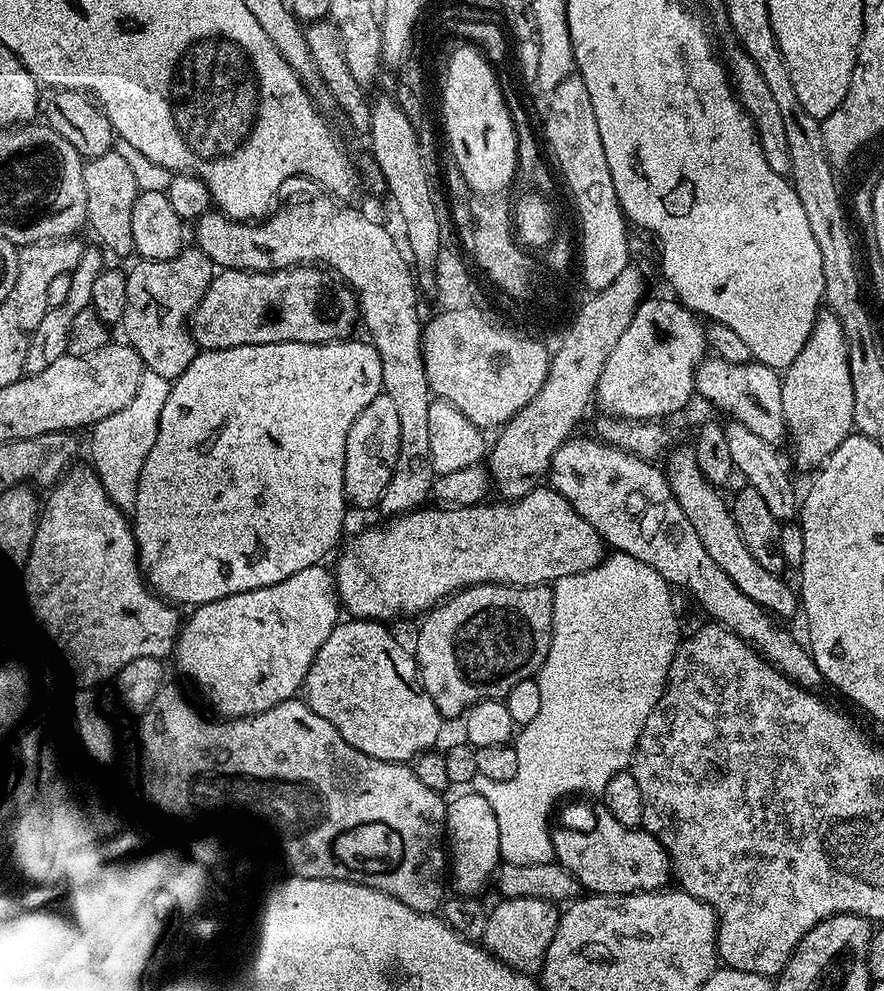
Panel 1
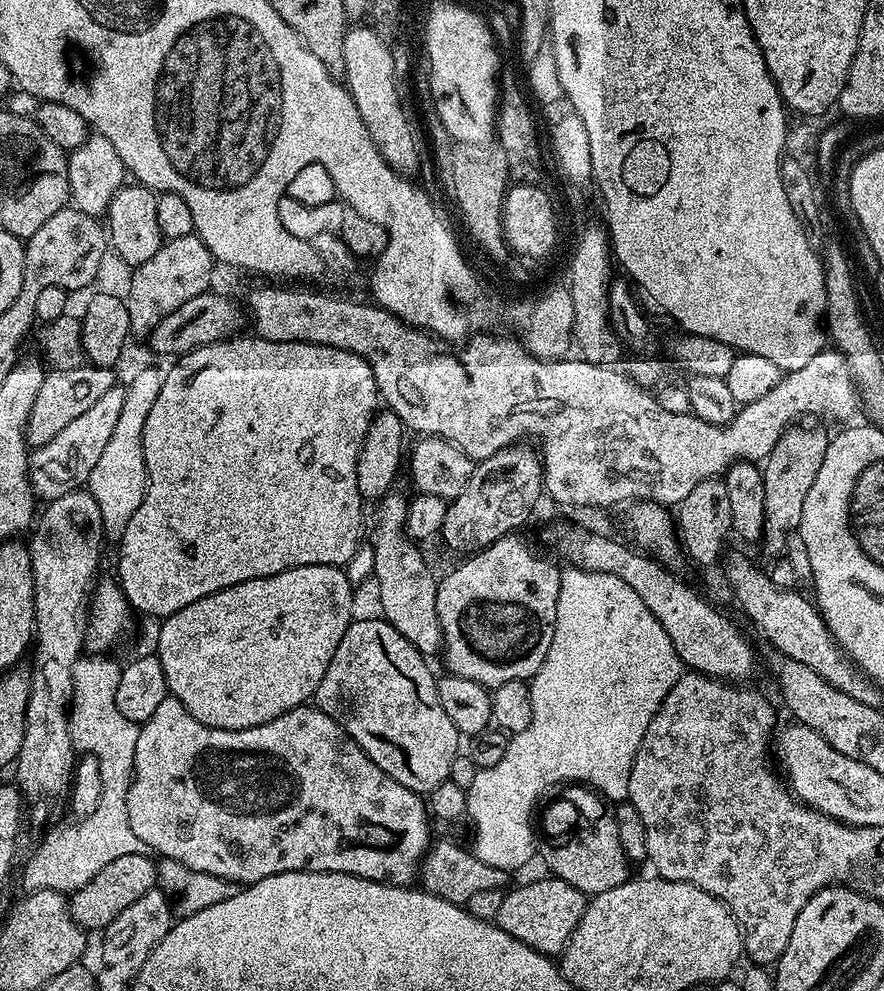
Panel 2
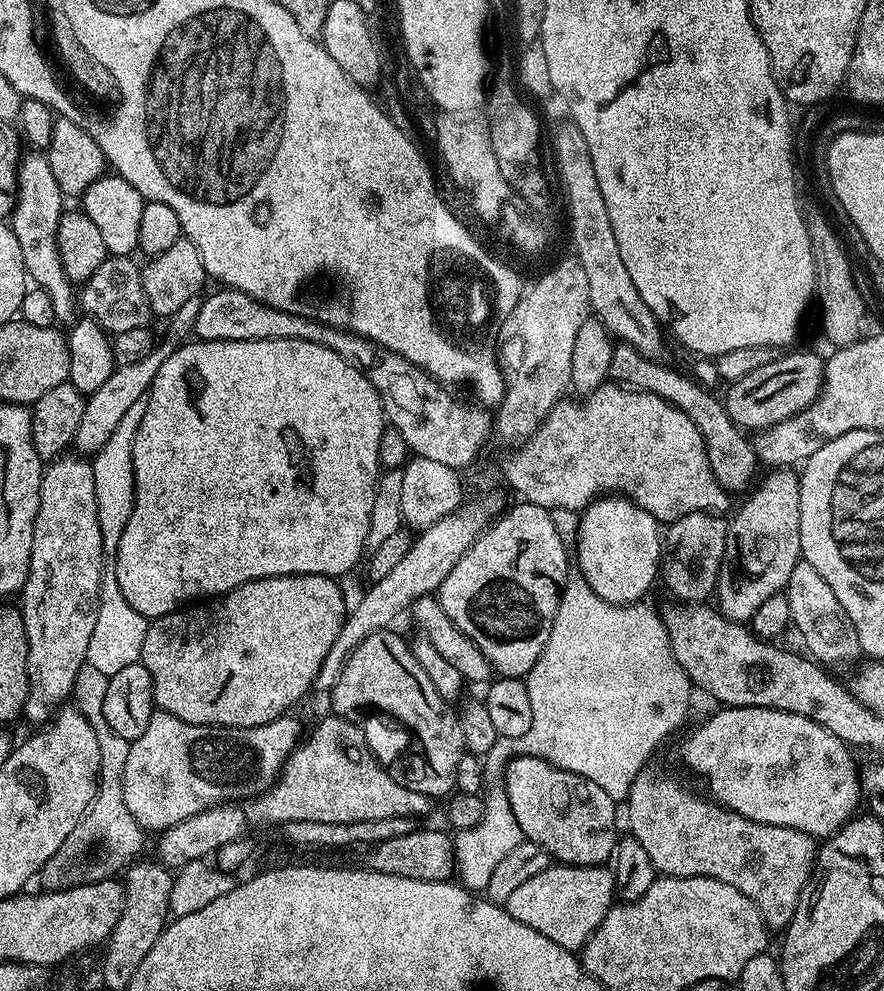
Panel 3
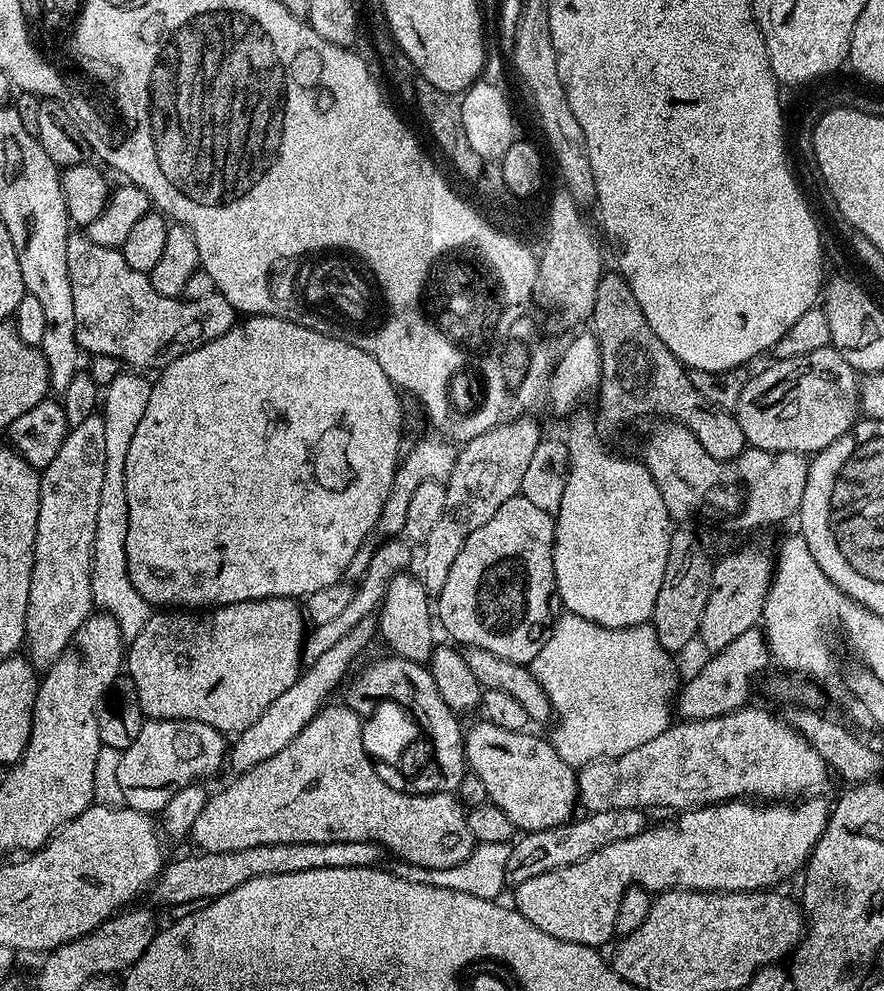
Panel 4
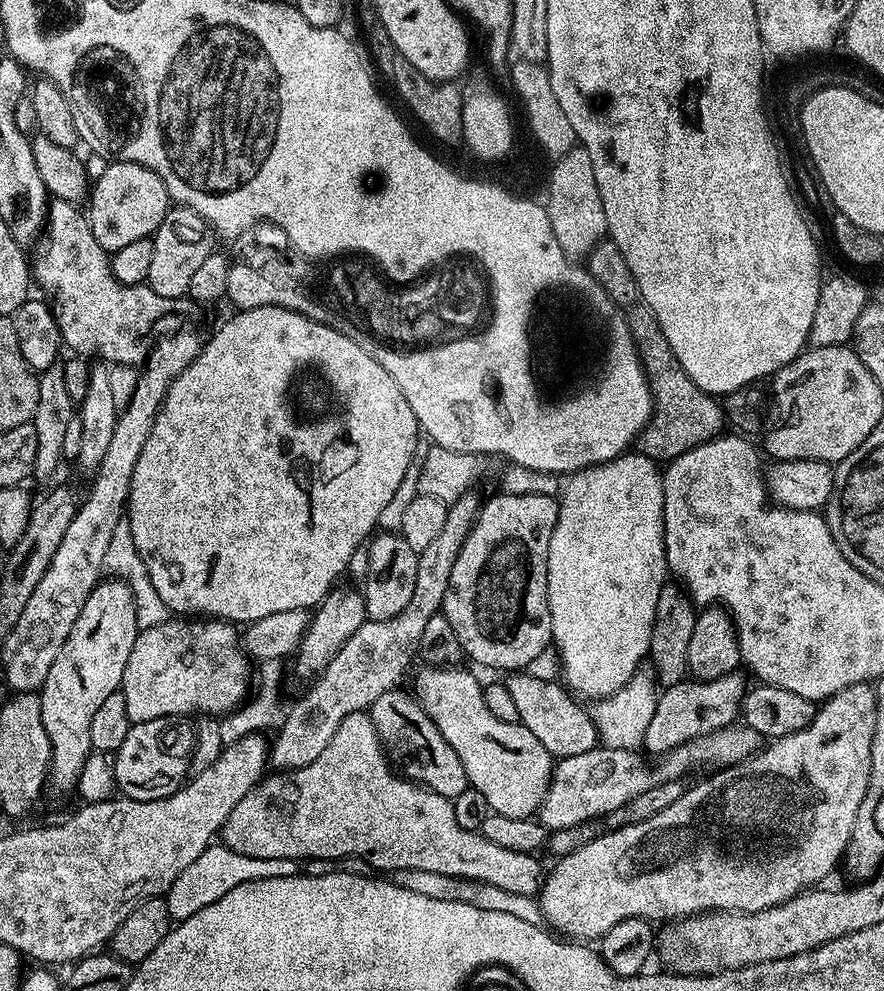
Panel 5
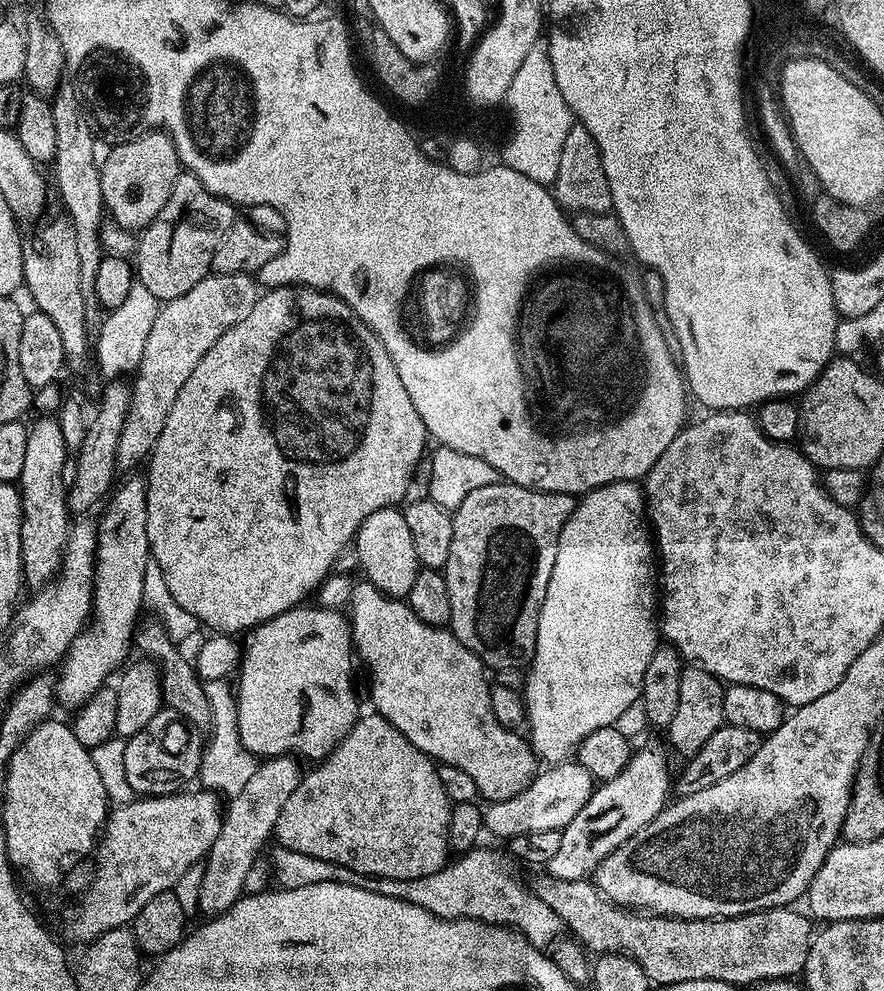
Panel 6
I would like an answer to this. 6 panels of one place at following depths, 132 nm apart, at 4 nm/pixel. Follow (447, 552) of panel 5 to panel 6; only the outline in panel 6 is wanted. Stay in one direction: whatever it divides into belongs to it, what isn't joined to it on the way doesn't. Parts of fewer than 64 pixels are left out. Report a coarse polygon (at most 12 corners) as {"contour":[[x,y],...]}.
{"contour":[[291,756],[260,762],[222,812],[198,909],[221,916],[298,790]]}

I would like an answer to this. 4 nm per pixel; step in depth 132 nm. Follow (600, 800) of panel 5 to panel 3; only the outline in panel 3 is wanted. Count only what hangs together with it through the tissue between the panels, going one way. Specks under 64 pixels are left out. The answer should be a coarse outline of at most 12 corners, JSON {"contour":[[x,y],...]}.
{"contour":[[730,708],[680,744],[742,818],[836,835],[853,749],[802,714]]}

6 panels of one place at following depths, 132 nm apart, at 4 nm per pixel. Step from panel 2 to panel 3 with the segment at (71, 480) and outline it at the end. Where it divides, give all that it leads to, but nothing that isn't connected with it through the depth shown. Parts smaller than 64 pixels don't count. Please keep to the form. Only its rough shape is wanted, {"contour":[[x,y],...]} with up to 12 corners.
{"contour":[[201,295],[168,318],[166,339],[116,367],[85,399],[74,441],[94,454],[145,399],[159,367],[195,333]]}

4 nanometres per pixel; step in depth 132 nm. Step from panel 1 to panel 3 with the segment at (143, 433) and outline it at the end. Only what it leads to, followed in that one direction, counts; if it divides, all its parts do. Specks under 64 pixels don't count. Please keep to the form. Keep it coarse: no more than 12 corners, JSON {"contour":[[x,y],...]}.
{"contour":[[134,402],[91,457],[105,557],[115,557],[136,501]]}

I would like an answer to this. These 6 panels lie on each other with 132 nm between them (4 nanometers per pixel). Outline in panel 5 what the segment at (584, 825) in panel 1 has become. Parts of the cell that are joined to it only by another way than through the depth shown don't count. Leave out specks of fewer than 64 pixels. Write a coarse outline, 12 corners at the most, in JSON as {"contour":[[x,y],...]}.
{"contour":[[424,666],[414,695],[469,785],[535,817],[554,758],[486,710],[484,684]]}

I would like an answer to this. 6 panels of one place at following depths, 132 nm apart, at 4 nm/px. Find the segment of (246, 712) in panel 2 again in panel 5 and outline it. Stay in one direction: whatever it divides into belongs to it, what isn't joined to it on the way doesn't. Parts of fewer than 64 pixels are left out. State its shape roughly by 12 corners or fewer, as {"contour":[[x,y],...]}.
{"contour":[[237,625],[141,628],[119,692],[132,724],[223,717],[250,696]]}

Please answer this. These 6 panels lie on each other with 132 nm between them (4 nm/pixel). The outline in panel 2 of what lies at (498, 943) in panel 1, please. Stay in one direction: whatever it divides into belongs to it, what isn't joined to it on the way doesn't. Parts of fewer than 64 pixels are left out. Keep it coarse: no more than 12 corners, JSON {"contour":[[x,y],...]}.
{"contour":[[570,882],[505,891],[494,922],[543,956],[563,953],[586,897]]}

